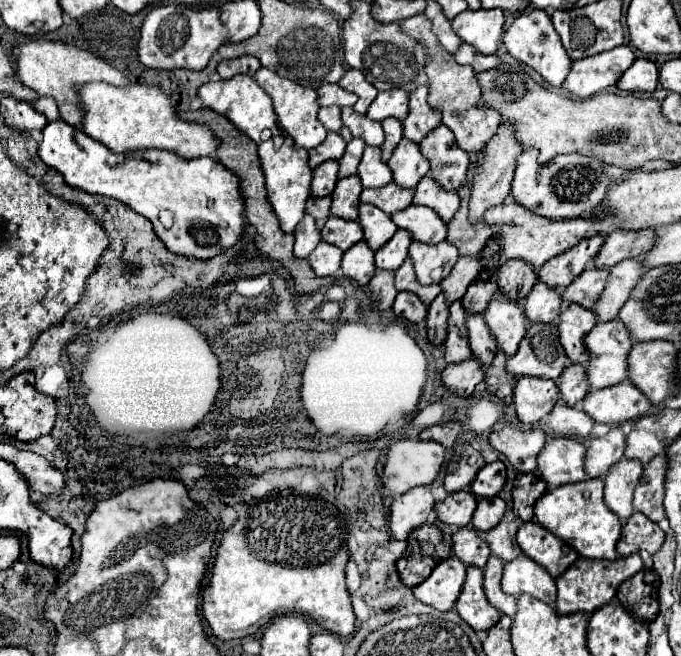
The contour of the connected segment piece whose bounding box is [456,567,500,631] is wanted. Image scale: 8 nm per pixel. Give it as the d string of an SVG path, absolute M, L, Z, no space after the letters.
M468 567L466 583L456 601L456 611L474 631L488 631L500 619L500 611L490 605L482 589L482 569Z

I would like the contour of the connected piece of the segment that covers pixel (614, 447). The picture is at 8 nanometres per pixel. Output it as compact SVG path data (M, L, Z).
M612 427L604 437L592 439L586 449L584 471L588 477L604 477L604 473L622 459L626 437L620 427Z

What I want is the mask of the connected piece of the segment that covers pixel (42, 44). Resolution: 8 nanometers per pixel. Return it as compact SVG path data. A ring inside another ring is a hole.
M30 39L24 45L18 45L12 49L12 55L16 57L16 65L18 65L18 77L20 81L34 89L38 95L46 95L46 97L54 97L60 109L60 119L66 121L68 125L74 127L82 127L80 125L80 117L84 115L84 111L80 109L80 97L76 97L74 87L80 83L90 83L90 81L106 81L112 85L126 85L128 79L114 69L110 63L102 61L100 57L92 55L90 51L82 51L74 45L66 45L60 41L46 41L46 39Z

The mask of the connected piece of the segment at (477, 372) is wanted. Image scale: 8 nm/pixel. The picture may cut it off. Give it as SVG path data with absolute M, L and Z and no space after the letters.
M476 357L456 365L448 365L442 371L442 385L460 397L470 397L474 393L474 387L482 379L484 379L484 369L480 361L476 361Z

